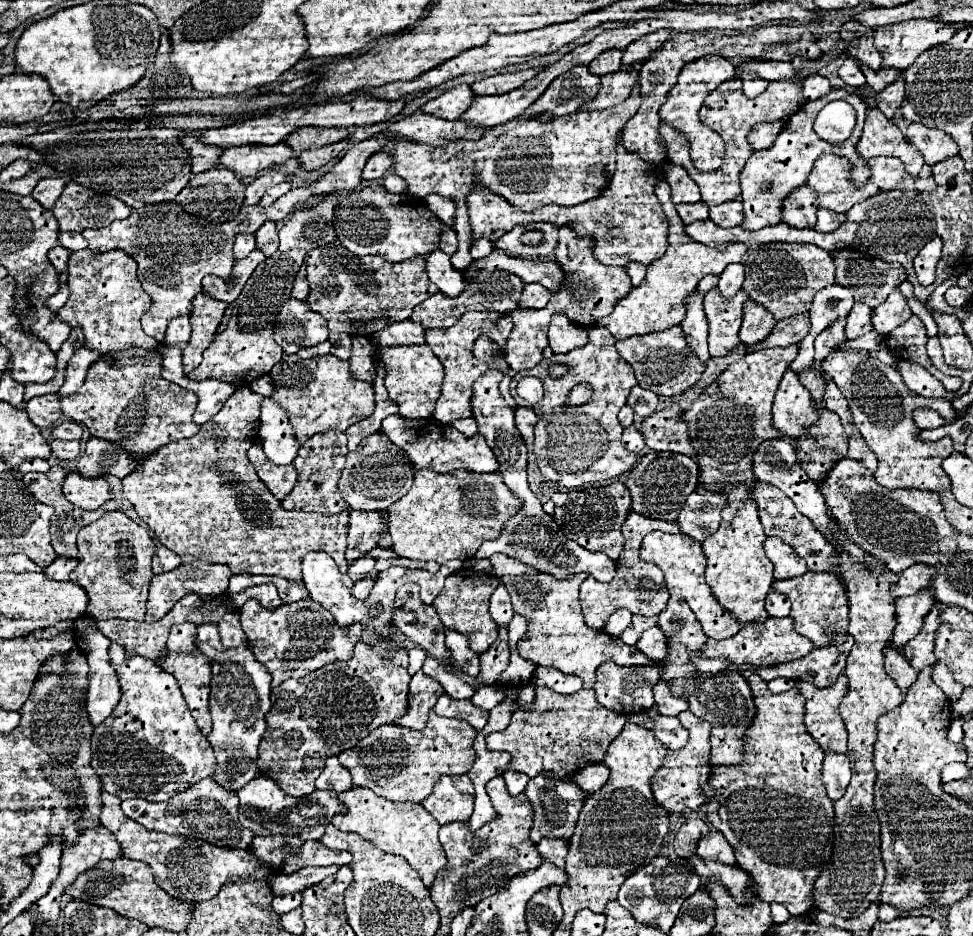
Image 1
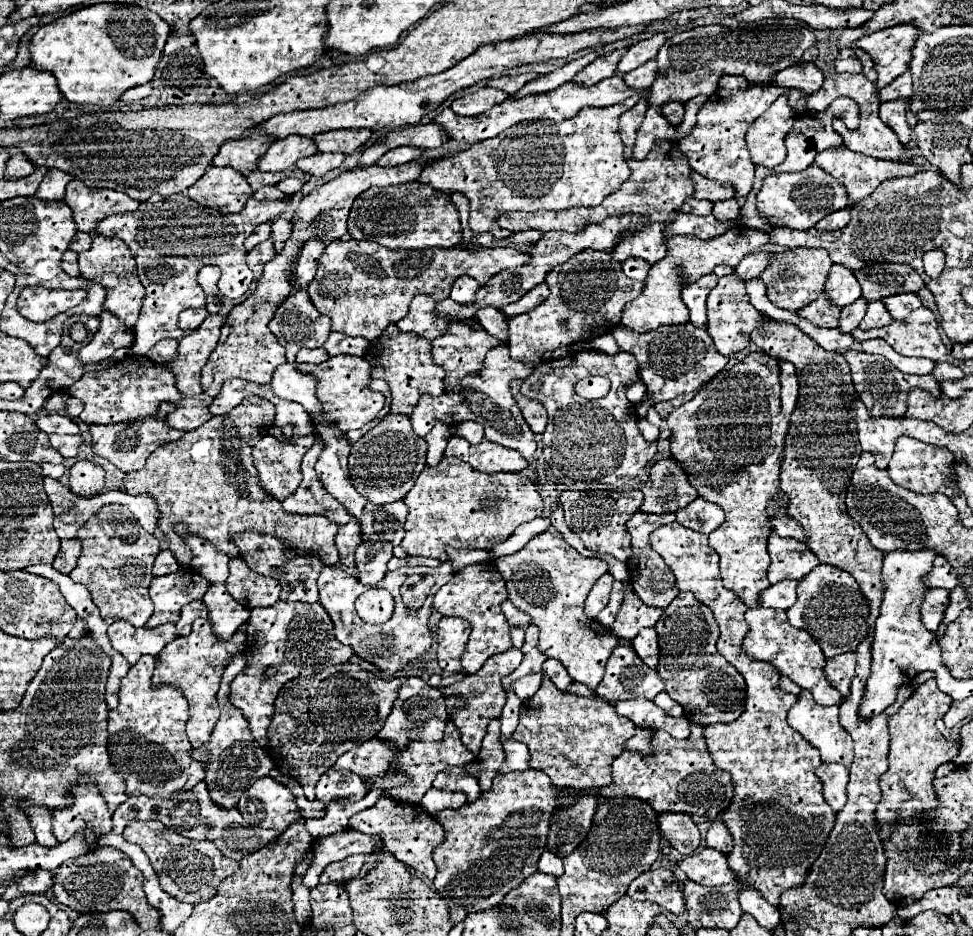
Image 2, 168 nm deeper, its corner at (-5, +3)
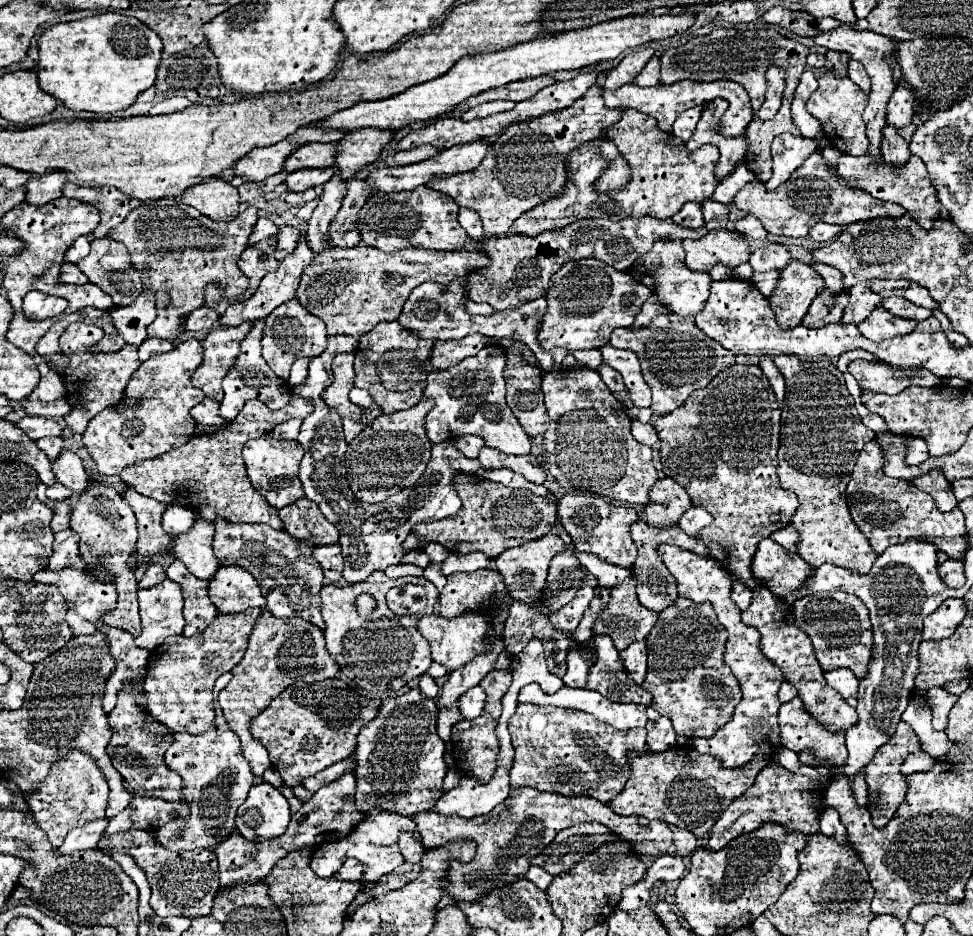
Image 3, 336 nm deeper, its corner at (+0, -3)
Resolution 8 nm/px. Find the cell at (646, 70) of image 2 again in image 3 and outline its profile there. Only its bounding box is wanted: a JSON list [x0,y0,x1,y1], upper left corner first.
[634,55,660,87]

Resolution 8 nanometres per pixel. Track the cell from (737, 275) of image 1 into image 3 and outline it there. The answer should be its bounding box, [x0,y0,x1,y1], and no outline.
[750,243,790,273]

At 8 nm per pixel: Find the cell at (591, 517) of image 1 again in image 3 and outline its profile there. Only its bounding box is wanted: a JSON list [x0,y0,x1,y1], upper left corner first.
[558,495,638,569]

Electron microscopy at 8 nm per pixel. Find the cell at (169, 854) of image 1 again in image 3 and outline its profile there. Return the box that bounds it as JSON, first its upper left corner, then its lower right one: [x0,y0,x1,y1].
[98,829,220,919]

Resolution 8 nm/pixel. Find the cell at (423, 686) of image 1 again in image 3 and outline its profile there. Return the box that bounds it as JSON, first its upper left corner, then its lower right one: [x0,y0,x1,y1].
[352,689,448,817]

